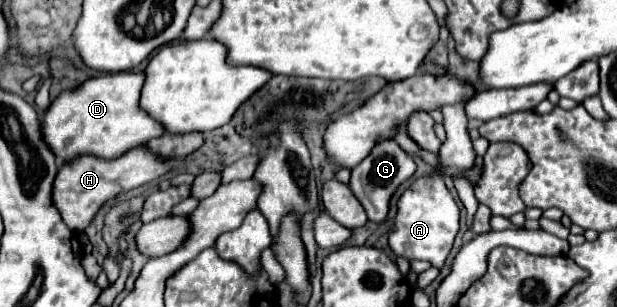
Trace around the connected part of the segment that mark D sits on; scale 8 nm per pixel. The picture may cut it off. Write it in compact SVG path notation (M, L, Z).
M119 72L119 74L105 74L97 78L89 78L85 84L81 84L75 90L65 90L45 112L41 124L43 124L43 138L55 152L55 156L61 162L67 162L79 154L93 154L101 158L115 158L125 154L127 150L147 144L151 138L157 138L165 132L165 128L153 120L145 110L139 106L141 88L145 82L145 72Z

